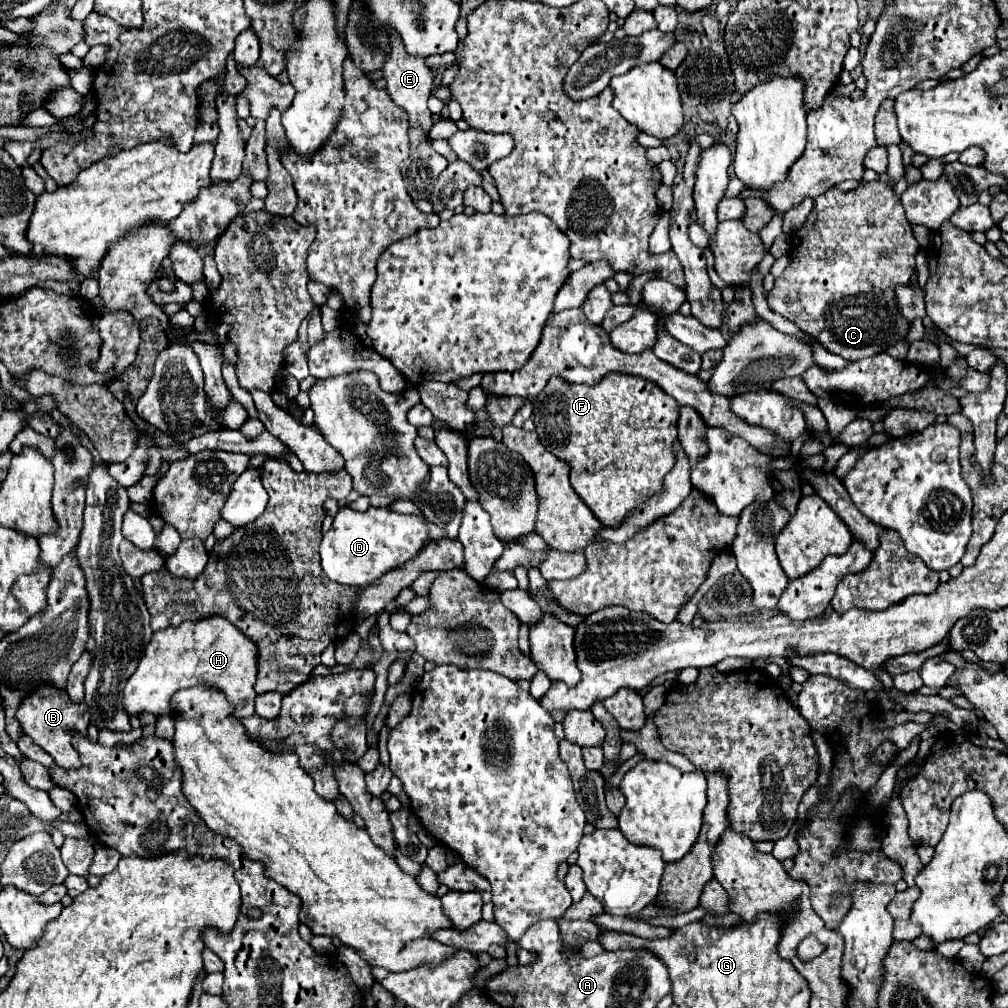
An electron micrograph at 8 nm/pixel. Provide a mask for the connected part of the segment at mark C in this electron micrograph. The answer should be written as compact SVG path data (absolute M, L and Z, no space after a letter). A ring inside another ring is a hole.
M874 181L874 183L864 183L854 191L840 191L840 189L828 189L826 193L822 193L820 197L814 199L814 209L808 215L806 223L792 235L790 239L790 265L784 269L784 273L774 281L774 289L768 293L768 305L774 313L790 319L792 323L796 323L800 327L800 331L804 331L806 335L812 335L816 341L820 341L822 347L826 347L830 353L836 353L848 361L858 361L864 357L872 357L878 355L882 351L886 351L890 345L902 343L906 341L908 335L908 323L904 321L904 317L900 315L900 311L896 311L896 299L894 299L894 287L896 285L906 285L914 273L916 267L916 253L920 249L918 241L912 235L912 225L908 223L908 219L904 217L904 207L900 197L894 193L892 187L888 187L882 181Z

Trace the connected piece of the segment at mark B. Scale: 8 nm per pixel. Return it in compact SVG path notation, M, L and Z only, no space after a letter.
M42 685L30 697L26 697L20 703L20 709L16 711L16 719L20 721L20 727L24 729L24 733L38 747L42 747L48 755L52 755L52 759L60 767L76 769L76 767L82 765L76 749L72 747L70 741L72 741L74 733L86 735L90 717L88 717L88 707L84 703L72 703L64 691L60 691L60 689L52 687L52 685Z

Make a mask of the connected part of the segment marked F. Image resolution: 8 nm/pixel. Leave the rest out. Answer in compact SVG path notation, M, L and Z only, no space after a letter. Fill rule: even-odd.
M608 373L596 385L574 385L562 377L552 377L542 393L534 399L534 425L542 445L570 465L570 483L578 497L590 507L602 525L620 525L628 511L636 509L654 493L660 493L664 475L676 463L674 441L678 437L676 421L678 403L668 397L656 383L642 377Z

